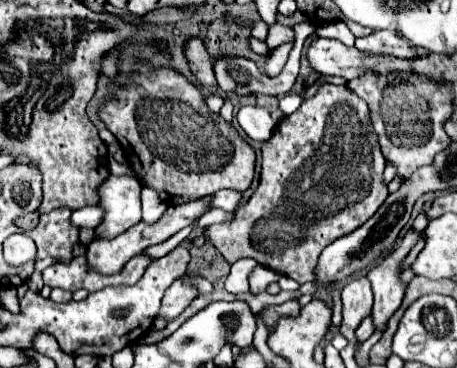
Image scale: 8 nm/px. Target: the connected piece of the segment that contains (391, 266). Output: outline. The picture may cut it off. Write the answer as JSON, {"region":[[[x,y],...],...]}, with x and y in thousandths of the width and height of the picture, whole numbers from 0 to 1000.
{"region":[[[897,620],[880,658],[858,679],[858,690],[823,728],[814,728],[805,739],[805,761],[814,772],[814,793],[818,793],[818,837],[814,837],[814,875],[818,875],[818,902],[840,902],[849,864],[862,853],[862,842],[871,842],[871,832],[880,826],[884,810],[884,777],[871,761],[875,745],[875,712],[884,707],[884,696],[915,663],[919,652],[919,630],[910,630],[906,620]]]}

